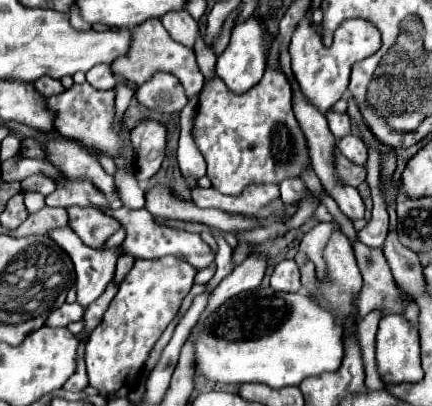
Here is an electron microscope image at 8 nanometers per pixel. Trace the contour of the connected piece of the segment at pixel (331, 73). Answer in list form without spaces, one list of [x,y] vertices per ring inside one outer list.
[[[305,17],[299,21],[299,25],[295,27],[295,31],[291,35],[291,43],[289,43],[291,69],[293,69],[297,83],[301,85],[301,91],[305,93],[305,97],[321,113],[325,113],[343,97],[343,93],[349,85],[349,75],[351,75],[353,63],[373,55],[375,51],[379,51],[379,47],[381,47],[379,29],[373,23],[367,23],[365,19],[347,19],[337,27],[333,45],[329,49],[325,49],[321,35],[313,29],[313,21]]]

